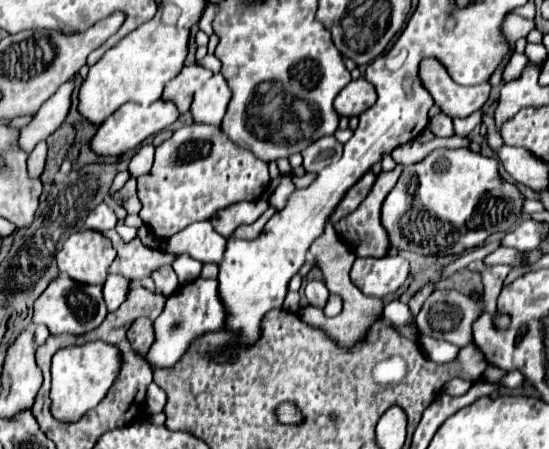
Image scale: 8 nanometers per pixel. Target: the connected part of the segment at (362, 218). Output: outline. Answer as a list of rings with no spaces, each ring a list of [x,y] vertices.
[[[396,164],[394,170],[390,172],[380,172],[374,186],[370,188],[370,194],[364,198],[362,206],[358,206],[358,210],[354,214],[348,214],[346,218],[338,220],[334,224],[336,228],[336,234],[338,238],[356,254],[356,256],[386,256],[386,250],[388,250],[388,236],[386,236],[386,230],[382,228],[380,224],[380,206],[384,202],[384,198],[388,196],[388,192],[394,188],[400,172],[402,172],[402,164]]]

